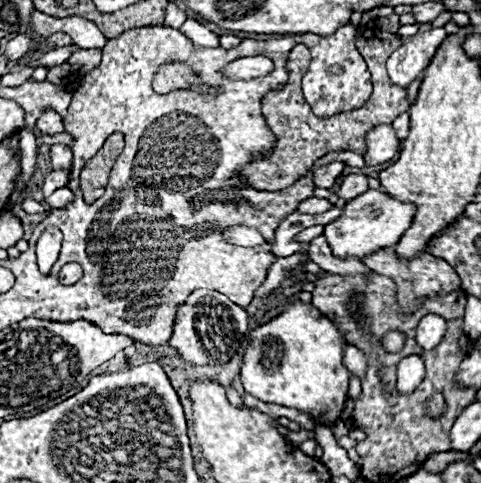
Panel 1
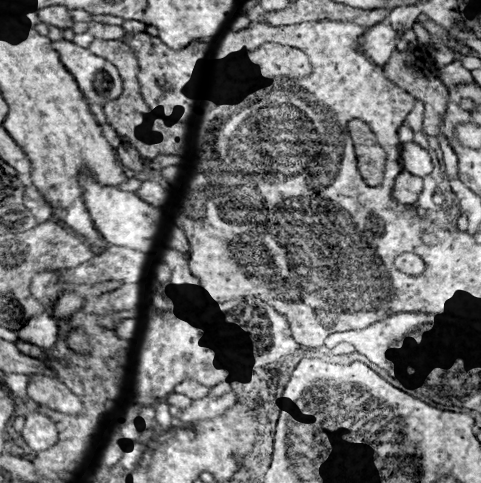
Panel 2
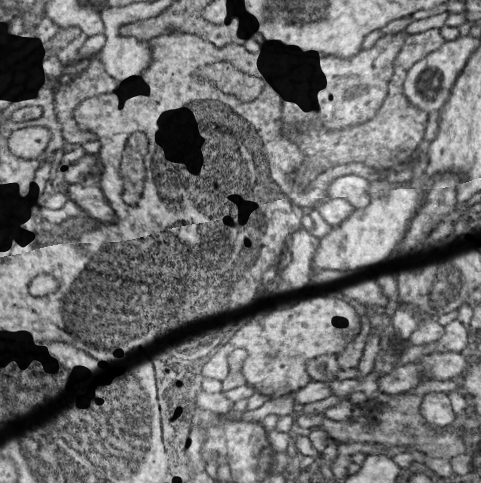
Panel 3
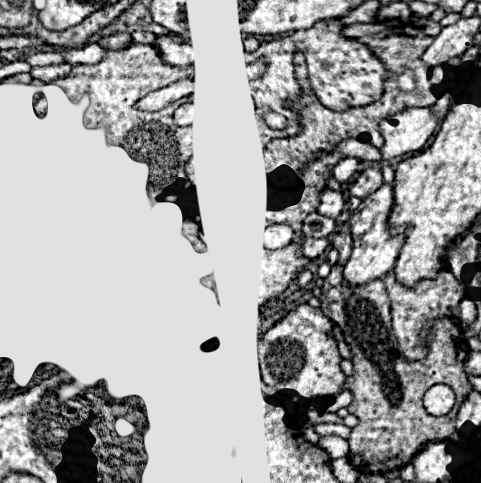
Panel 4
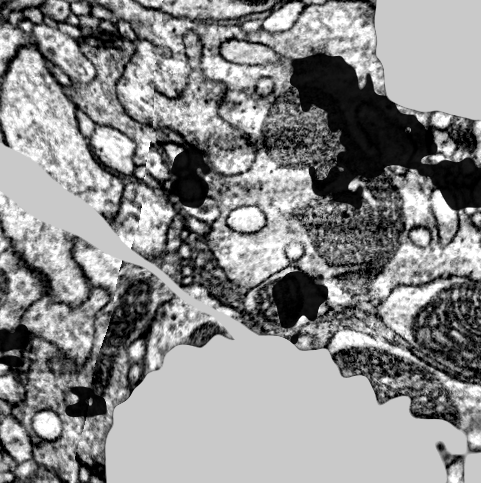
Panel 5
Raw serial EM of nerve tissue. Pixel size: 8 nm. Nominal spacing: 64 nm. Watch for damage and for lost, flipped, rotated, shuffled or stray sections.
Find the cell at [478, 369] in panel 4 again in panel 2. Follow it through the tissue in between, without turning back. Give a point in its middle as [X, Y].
[55, 394]

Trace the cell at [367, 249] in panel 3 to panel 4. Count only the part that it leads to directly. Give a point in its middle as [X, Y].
[373, 254]

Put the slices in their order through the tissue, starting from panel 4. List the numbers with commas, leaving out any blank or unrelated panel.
4, 5, 1, 2, 3

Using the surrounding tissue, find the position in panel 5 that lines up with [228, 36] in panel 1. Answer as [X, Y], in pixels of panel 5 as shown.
[256, 17]

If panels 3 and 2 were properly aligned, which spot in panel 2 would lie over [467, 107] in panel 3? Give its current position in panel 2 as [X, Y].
[64, 104]

